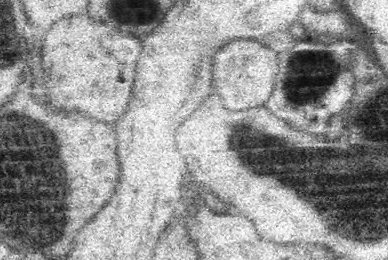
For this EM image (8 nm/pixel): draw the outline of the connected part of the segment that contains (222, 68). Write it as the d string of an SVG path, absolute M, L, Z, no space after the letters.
M251 39L231 41L229 45L221 47L213 55L211 93L219 93L229 111L241 111L241 109L251 109L251 107L263 105L267 101L267 95L269 95L273 83L275 83L276 68L277 55L273 49L269 49L257 41L251 41Z

